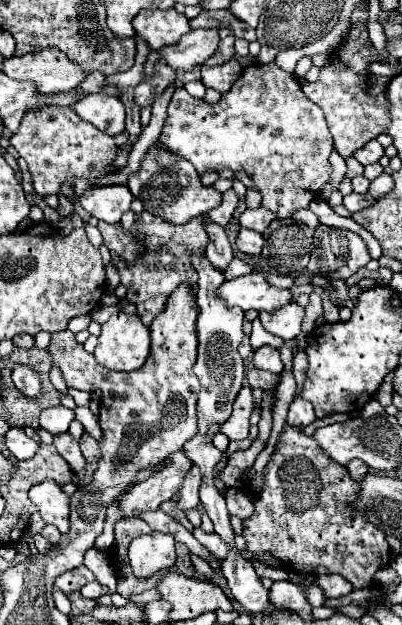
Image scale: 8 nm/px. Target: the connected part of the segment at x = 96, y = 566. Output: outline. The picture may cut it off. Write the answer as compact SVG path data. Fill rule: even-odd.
M92 548L90 554L86 554L84 564L94 572L96 580L98 580L102 586L108 588L108 592L106 592L102 598L98 598L98 602L104 604L104 606L110 606L110 604L112 604L112 594L116 592L116 572L114 572L114 568L112 568L108 556Z

